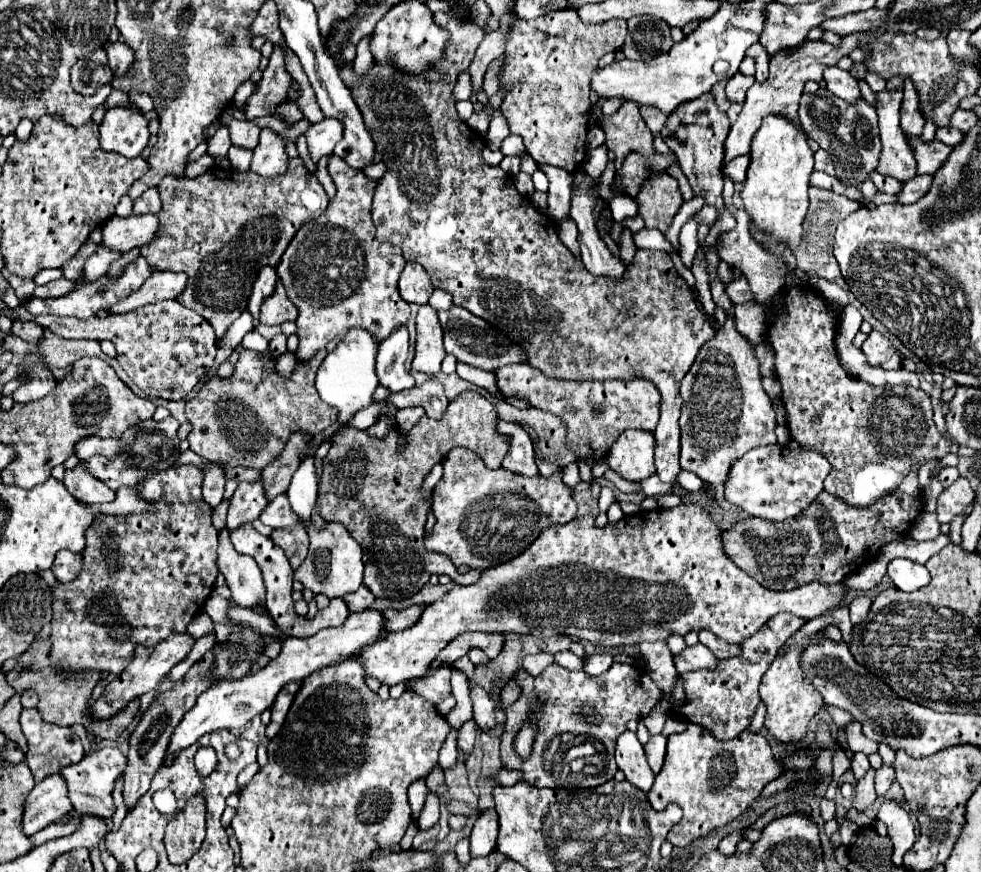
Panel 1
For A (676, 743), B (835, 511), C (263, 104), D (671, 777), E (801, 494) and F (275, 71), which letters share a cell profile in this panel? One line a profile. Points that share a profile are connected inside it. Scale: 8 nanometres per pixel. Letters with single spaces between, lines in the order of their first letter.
A D
B
C F
E

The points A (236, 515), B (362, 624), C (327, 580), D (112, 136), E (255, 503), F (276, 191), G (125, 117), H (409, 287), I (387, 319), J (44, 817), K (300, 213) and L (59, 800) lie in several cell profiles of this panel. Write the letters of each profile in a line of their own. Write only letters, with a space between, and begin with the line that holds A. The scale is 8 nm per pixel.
A E
B
C
D G
F K
H
I
J L

